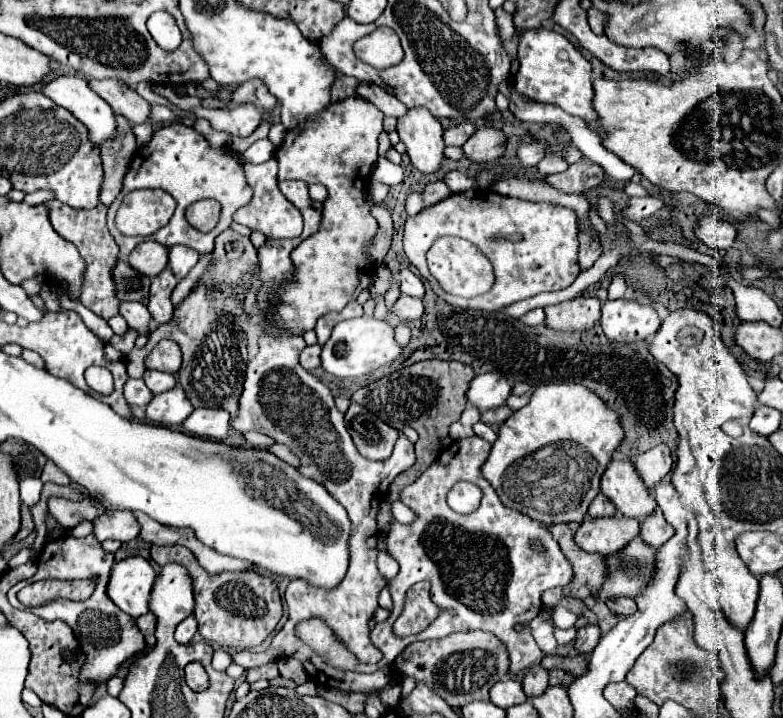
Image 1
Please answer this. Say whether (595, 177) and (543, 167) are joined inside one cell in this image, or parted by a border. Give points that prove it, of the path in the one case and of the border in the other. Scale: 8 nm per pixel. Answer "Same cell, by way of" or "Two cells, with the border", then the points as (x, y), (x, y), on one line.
Two cells, with the border (542, 175), (551, 176), (551, 174), (561, 174), (561, 172), (565, 172), (565, 170), (567, 170), (567, 168), (569, 168), (570, 165)

